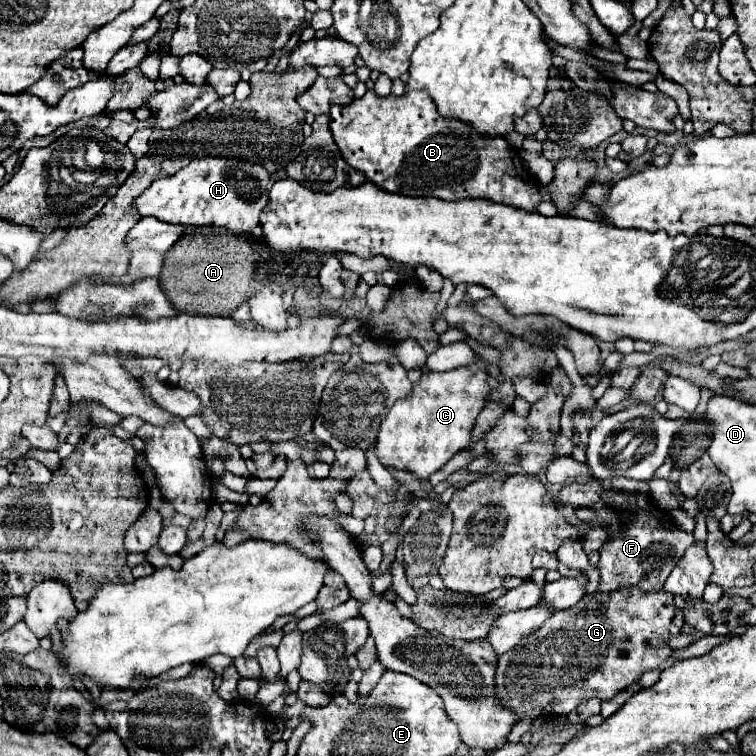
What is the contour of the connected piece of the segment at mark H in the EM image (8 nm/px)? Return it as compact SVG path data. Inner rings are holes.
M201 157L175 175L157 179L135 199L141 217L157 217L167 223L213 225L233 233L251 233L259 225L259 215L267 205L271 173L263 165L229 157Z

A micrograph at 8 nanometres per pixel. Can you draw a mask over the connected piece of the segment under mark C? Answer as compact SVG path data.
M477 355L475 363L467 367L457 367L445 373L423 371L421 379L413 383L411 395L407 399L399 399L381 423L377 437L379 461L385 467L413 471L419 479L427 479L457 451L467 449L475 421L491 393L487 383L487 365L489 361Z

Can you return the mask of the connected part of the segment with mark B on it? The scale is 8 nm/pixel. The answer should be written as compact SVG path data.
M367 91L361 99L347 103L347 107L331 107L329 115L329 129L343 159L385 191L411 197L439 197L445 201L489 199L525 211L535 211L535 207L543 201L539 183L525 171L517 149L511 147L505 137L479 135L469 123L463 123L461 119L441 117L425 91L407 91L401 97L379 97L375 91Z

